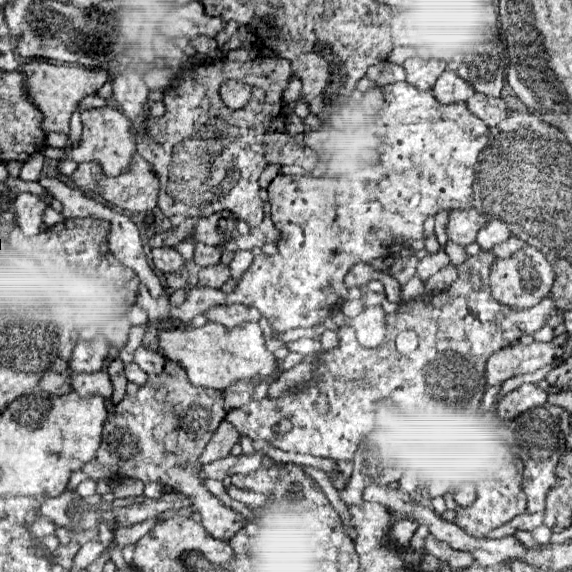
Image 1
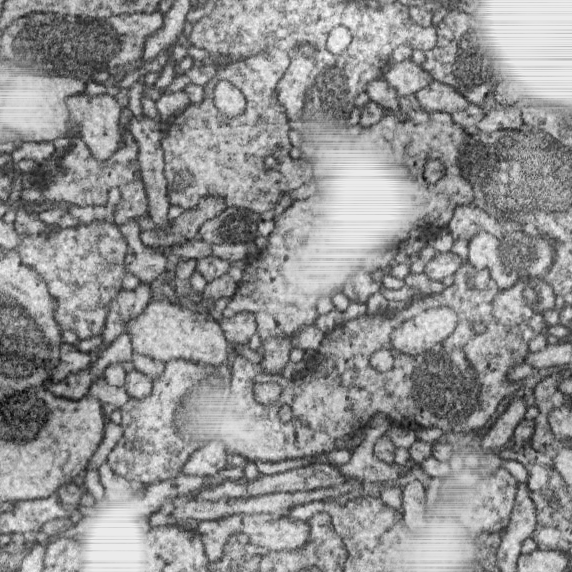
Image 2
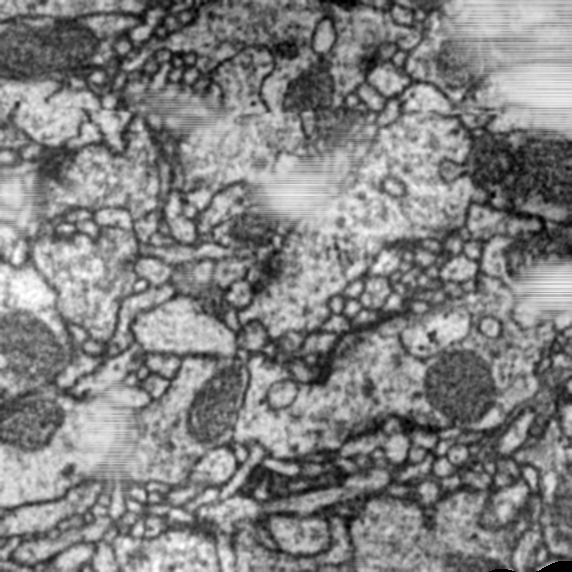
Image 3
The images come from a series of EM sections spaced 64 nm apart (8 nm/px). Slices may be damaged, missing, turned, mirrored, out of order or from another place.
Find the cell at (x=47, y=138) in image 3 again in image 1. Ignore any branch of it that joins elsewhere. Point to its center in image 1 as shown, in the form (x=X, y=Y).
(x=56, y=89)

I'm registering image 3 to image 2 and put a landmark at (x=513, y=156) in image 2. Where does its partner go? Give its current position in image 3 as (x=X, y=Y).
(x=528, y=157)

